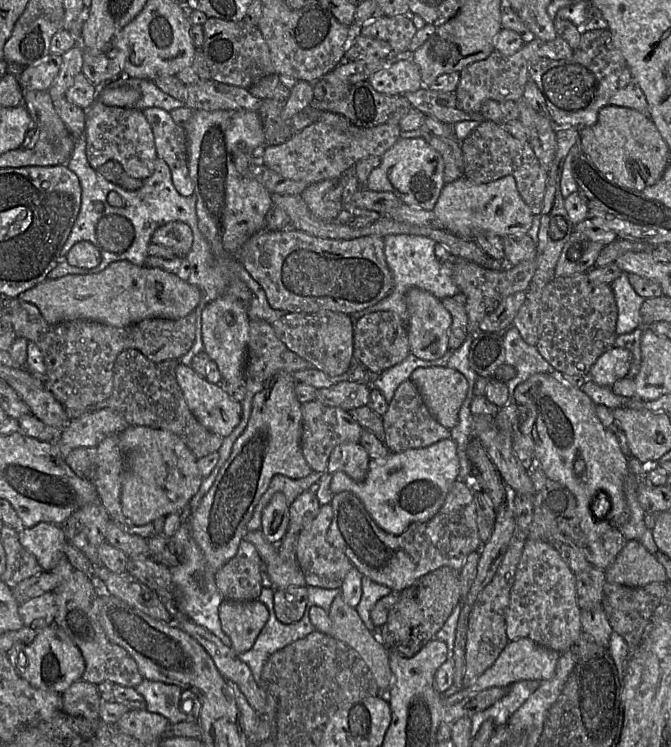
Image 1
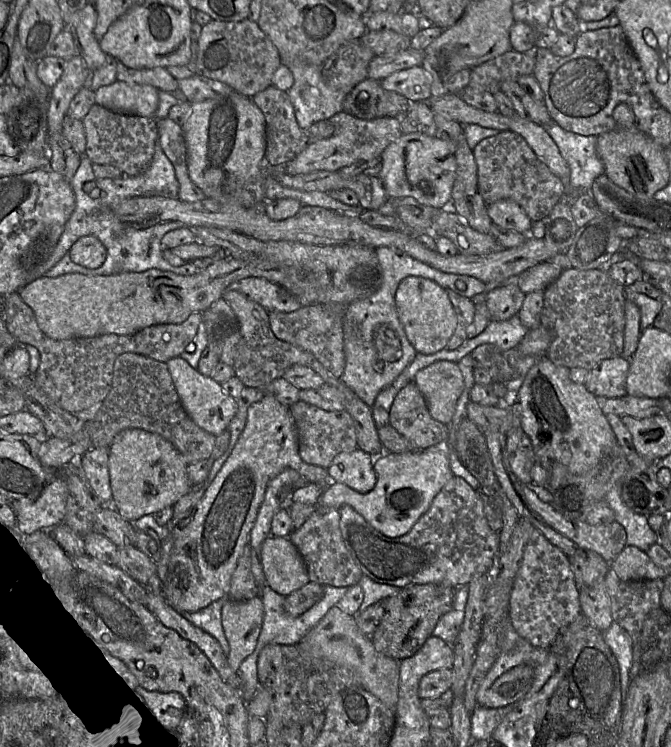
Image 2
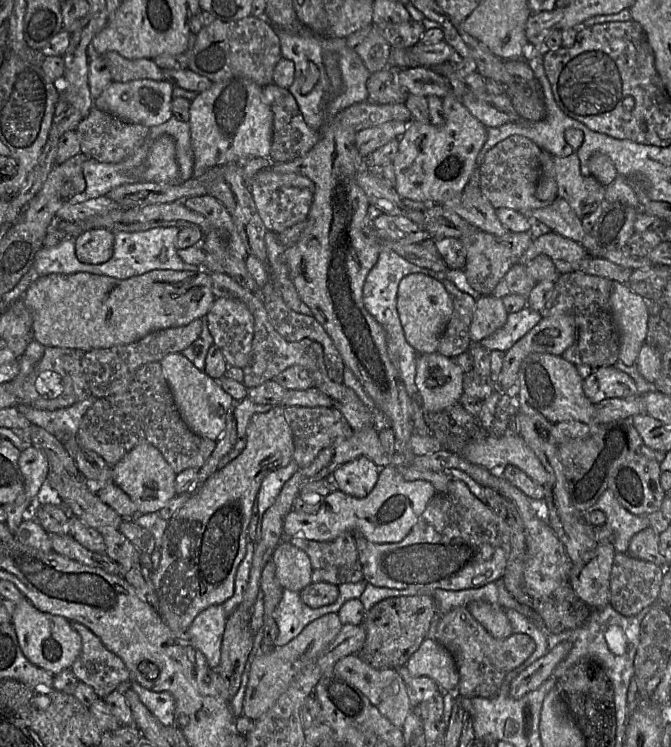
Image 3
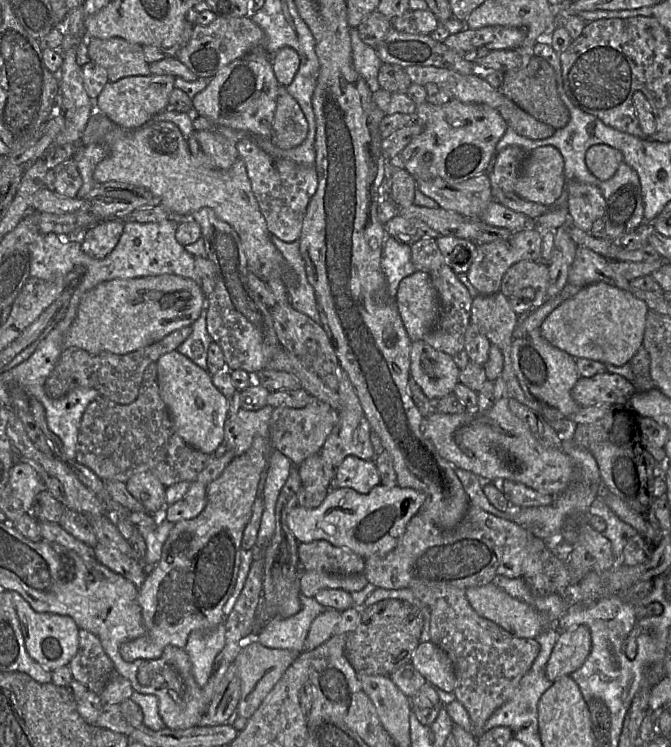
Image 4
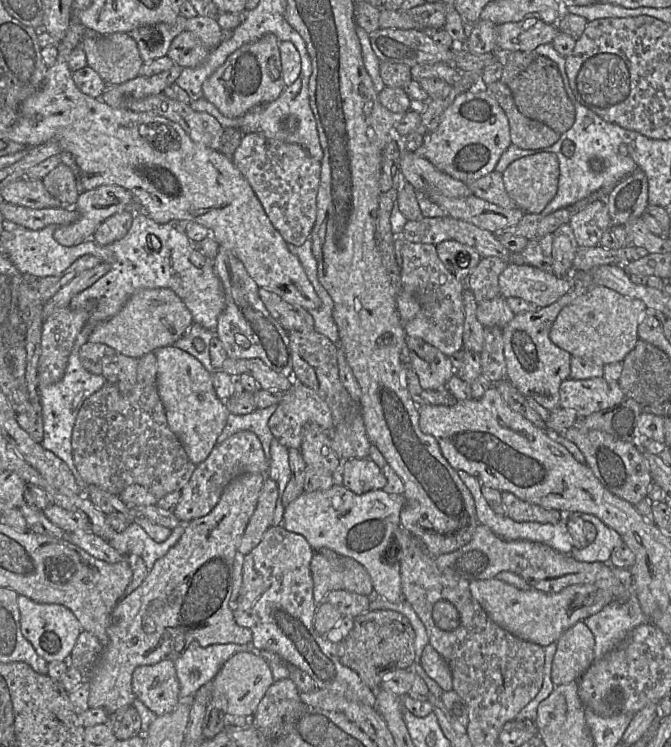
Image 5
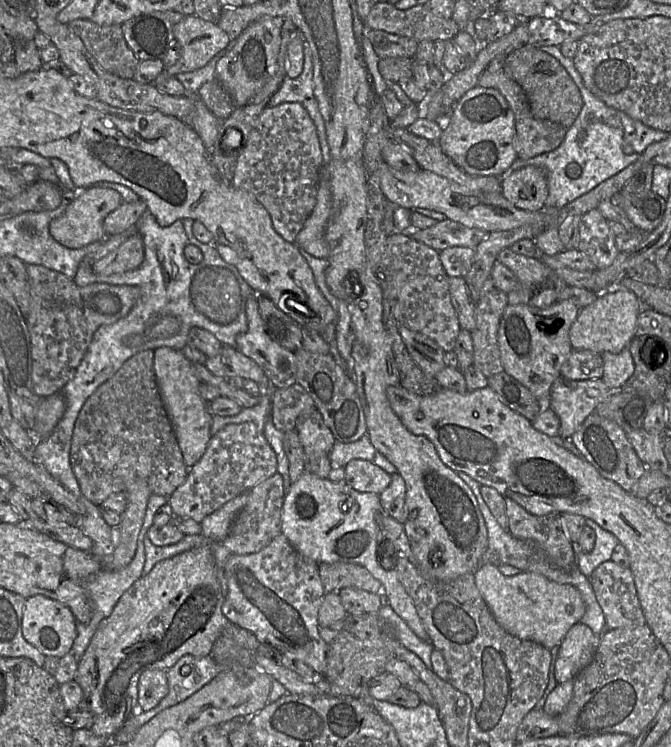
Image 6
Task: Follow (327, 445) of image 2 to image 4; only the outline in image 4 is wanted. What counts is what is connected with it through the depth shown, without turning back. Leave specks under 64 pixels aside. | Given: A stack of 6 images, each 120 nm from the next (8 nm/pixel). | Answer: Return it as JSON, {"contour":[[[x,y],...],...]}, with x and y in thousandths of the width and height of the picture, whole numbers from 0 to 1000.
{"contour":[[[466,533],[452,546],[413,545],[401,562],[405,598],[428,610],[440,624],[446,624],[456,613],[477,605],[504,560],[504,550],[472,533]]]}

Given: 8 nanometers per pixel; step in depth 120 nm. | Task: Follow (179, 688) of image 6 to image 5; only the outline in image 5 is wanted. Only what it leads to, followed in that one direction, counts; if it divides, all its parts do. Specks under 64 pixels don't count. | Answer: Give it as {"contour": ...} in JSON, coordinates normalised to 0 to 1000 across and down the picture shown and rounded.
{"contour":[[[288,858],[261,885],[261,896],[267,910],[267,933],[286,934],[304,916],[311,914],[328,898],[332,889],[355,873],[376,873],[386,877],[373,862],[316,862],[307,866]]]}

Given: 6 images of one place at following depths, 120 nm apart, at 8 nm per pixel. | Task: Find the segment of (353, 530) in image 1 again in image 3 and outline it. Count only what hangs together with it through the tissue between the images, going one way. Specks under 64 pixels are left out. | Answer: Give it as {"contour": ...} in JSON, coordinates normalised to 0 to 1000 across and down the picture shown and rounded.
{"contour":[[[674,640],[662,660],[650,660],[641,669],[608,716],[590,727],[556,727],[535,712],[525,714],[542,776],[562,786],[607,788],[635,786],[686,791],[712,787],[747,775],[760,742],[762,712],[754,696],[738,688],[714,669],[687,643]]]}

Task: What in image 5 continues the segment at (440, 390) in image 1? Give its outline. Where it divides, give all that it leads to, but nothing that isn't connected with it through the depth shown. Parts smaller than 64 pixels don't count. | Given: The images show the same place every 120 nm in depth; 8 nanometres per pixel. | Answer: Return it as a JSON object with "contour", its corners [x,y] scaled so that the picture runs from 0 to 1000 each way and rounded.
{"contour":[[[607,450],[605,463],[627,518],[633,522],[663,519],[678,501],[669,478],[626,452]]]}

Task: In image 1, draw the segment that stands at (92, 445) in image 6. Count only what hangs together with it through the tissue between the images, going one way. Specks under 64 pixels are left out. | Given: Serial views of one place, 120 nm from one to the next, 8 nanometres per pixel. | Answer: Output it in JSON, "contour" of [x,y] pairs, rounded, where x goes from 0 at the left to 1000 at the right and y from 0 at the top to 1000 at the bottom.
{"contour":[[[203,467],[179,471],[170,485],[165,529],[139,546],[173,550],[194,570],[250,576],[265,582],[292,613],[298,614],[325,604],[332,586],[304,573],[285,554],[262,509],[261,494],[265,487],[267,482],[228,486]]]}

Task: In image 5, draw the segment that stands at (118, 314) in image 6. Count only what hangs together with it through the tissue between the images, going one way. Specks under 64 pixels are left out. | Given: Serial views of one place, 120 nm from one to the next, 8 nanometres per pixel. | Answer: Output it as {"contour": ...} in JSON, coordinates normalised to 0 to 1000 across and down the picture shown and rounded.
{"contour":[[[98,411],[82,416],[66,430],[57,486],[60,522],[95,505],[112,455],[133,423],[130,415]]]}

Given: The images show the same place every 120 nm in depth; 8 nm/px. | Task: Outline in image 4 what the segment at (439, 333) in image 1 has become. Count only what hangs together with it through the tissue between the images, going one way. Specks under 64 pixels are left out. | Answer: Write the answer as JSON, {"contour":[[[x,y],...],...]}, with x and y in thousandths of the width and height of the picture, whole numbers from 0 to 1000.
{"contour":[[[620,363],[601,372],[589,403],[613,456],[630,455],[656,420],[656,400],[641,369],[635,364]]]}

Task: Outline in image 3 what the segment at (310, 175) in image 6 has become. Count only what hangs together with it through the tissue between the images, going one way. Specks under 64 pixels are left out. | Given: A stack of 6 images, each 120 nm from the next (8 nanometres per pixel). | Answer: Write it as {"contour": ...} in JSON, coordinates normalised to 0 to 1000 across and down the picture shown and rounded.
{"contour":[[[371,244],[374,261],[398,311],[417,312],[458,293],[466,258],[458,252]]]}

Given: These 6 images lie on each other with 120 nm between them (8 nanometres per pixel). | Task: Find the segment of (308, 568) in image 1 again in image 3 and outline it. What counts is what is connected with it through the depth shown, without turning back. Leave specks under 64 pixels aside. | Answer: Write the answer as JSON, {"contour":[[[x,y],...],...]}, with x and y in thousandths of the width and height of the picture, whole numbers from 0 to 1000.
{"contour":[[[511,714],[495,724],[461,723],[452,718],[432,723],[462,747],[468,780],[487,779],[504,784],[542,776],[525,714]]]}

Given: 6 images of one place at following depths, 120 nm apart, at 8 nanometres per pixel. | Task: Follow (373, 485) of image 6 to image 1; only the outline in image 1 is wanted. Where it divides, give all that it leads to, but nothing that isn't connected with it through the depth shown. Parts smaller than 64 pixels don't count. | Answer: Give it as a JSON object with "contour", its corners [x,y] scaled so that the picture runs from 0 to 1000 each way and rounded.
{"contour":[[[513,592],[492,608],[487,631],[492,635],[508,631],[531,645],[541,645],[548,635],[551,613],[534,592]]]}

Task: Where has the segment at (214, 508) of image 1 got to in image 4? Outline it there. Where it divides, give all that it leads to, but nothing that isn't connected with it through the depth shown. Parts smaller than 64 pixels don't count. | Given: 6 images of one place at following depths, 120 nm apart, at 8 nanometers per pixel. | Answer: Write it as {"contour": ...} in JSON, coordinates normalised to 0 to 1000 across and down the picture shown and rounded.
{"contour":[[[380,584],[373,600],[352,610],[329,636],[310,649],[304,683],[291,693],[259,700],[243,728],[237,751],[207,786],[204,803],[218,846],[210,853],[180,862],[179,877],[186,885],[234,882],[250,863],[274,867],[286,845],[316,843],[335,831],[334,810],[349,790],[359,754],[362,712],[374,693],[389,633],[399,628],[407,601],[402,586]]]}

